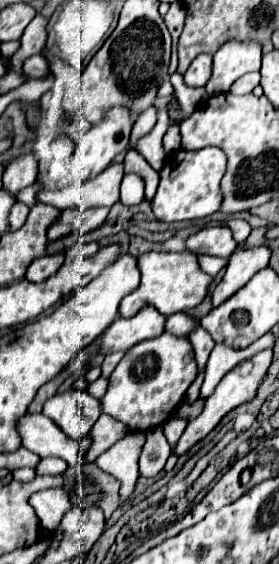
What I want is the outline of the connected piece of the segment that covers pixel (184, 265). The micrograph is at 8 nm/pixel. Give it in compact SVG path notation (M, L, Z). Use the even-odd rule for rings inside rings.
M146 252L138 256L138 268L140 268L140 284L120 302L118 314L122 318L138 314L142 306L154 306L164 316L176 312L188 312L206 298L208 288L212 284L212 276L200 270L196 254L192 252Z

